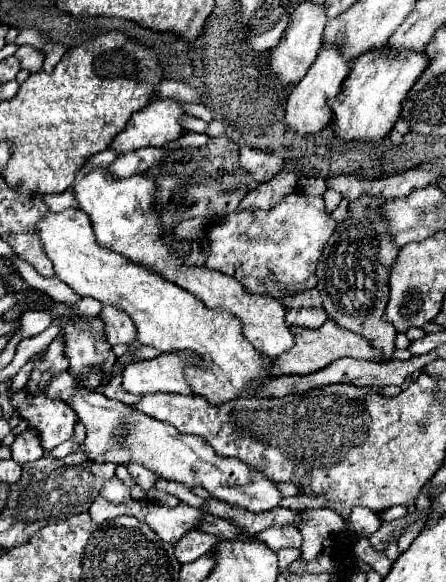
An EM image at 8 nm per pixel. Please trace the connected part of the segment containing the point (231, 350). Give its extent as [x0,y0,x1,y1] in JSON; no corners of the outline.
[37,209,261,405]

